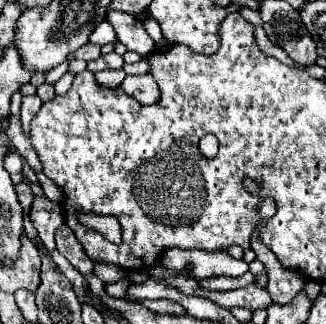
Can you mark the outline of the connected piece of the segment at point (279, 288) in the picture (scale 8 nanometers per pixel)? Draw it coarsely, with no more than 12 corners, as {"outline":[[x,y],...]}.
{"outline":[[252,237],[256,259],[268,275],[272,301],[290,303],[306,279],[282,267],[276,255]]}

